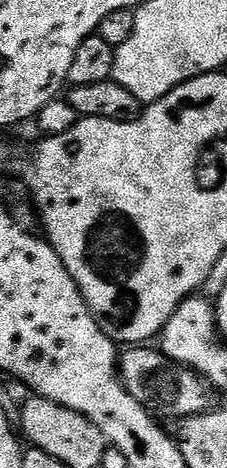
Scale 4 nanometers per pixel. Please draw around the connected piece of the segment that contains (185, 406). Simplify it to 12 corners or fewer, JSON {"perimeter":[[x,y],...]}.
{"perimeter":[[149,345],[120,352],[127,393],[162,420],[210,410],[192,367]]}

